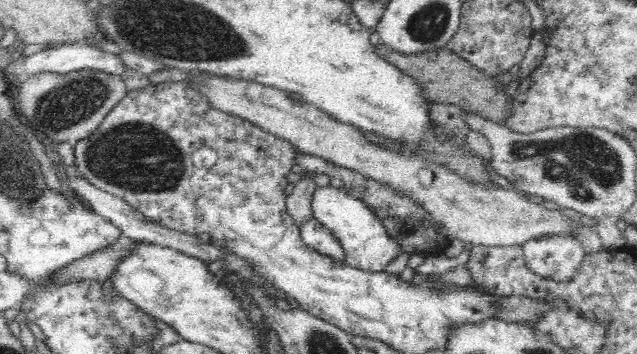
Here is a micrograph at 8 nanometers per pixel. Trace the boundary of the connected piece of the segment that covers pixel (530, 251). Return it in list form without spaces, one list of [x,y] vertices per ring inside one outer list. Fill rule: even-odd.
[[[545,237],[523,244],[528,269],[544,280],[570,282],[585,258],[583,244],[578,239]]]

